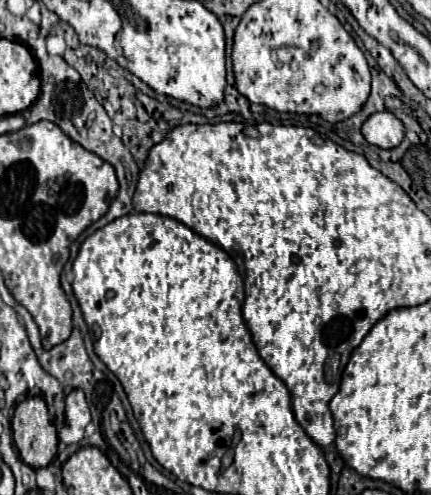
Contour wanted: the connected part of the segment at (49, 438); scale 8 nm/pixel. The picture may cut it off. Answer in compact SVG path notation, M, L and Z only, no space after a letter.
M28 397L18 403L12 419L14 445L22 461L34 469L50 465L58 451L58 435L40 397Z

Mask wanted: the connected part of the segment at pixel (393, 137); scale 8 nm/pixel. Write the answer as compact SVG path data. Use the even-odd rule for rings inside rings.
M388 111L370 115L362 125L362 135L368 143L380 149L394 149L404 139L404 125Z

